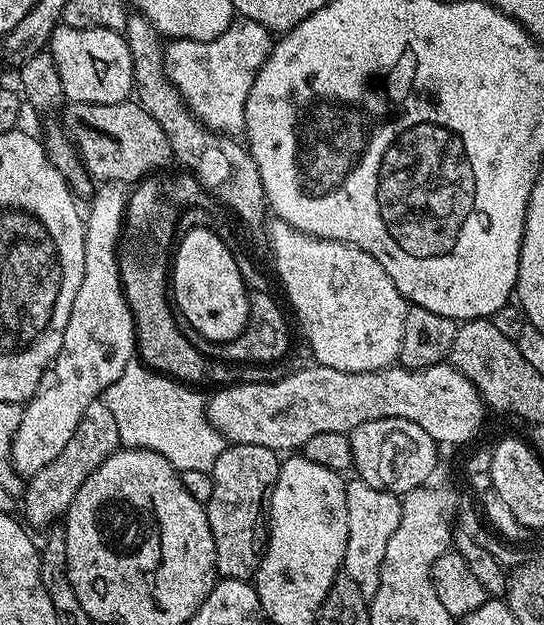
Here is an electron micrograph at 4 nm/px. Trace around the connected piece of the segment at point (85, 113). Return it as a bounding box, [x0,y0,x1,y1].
[61,100,173,184]

